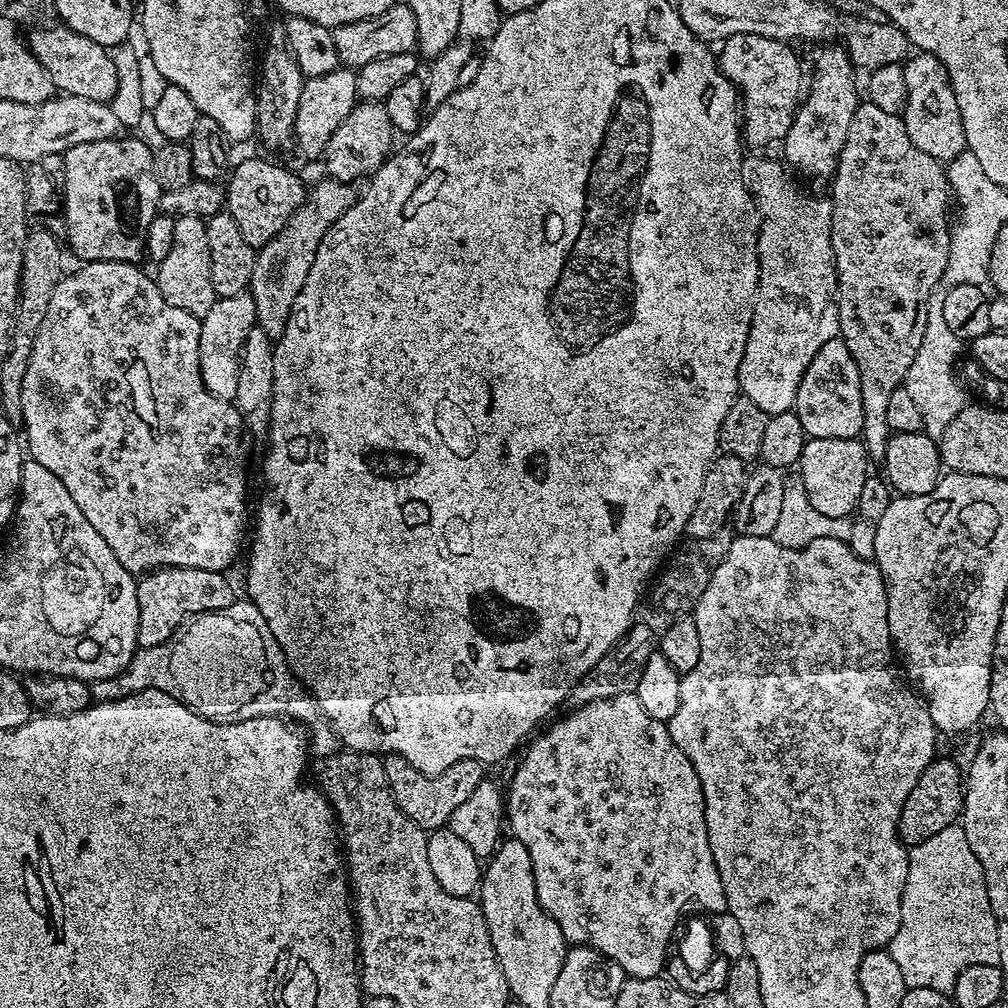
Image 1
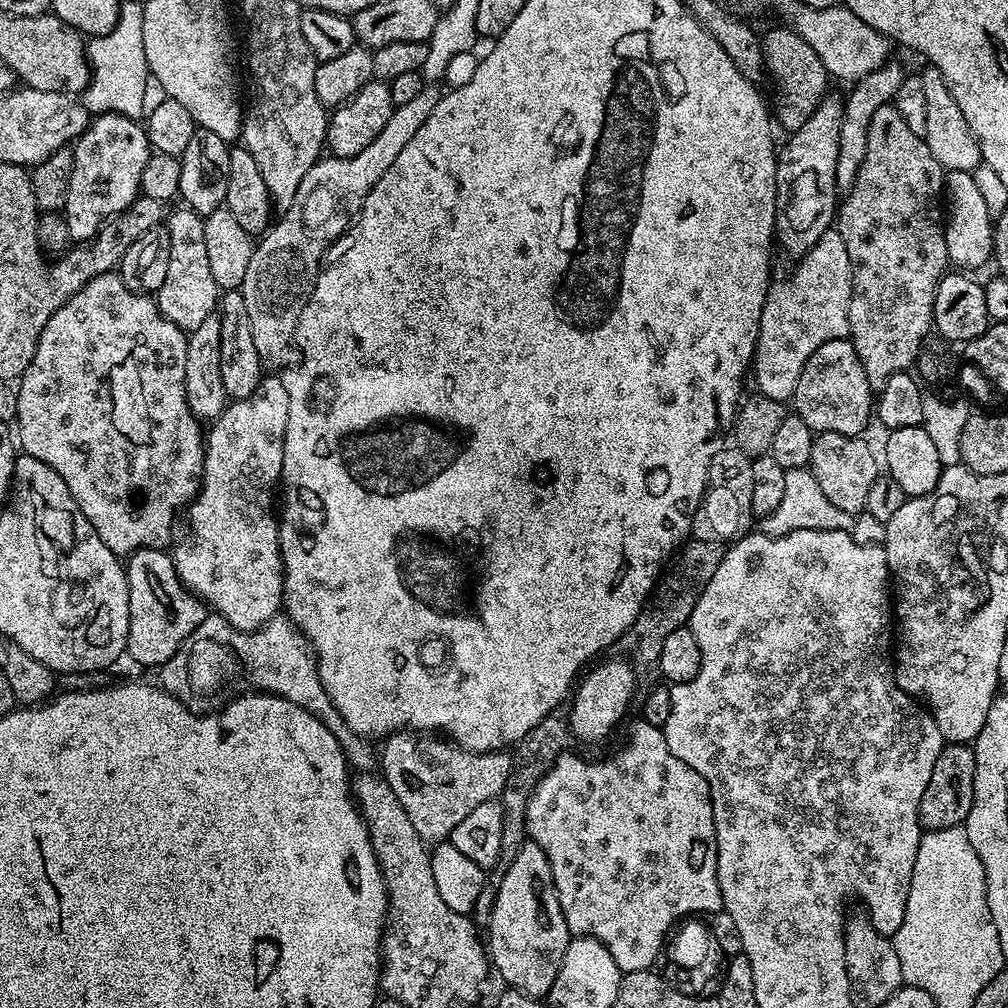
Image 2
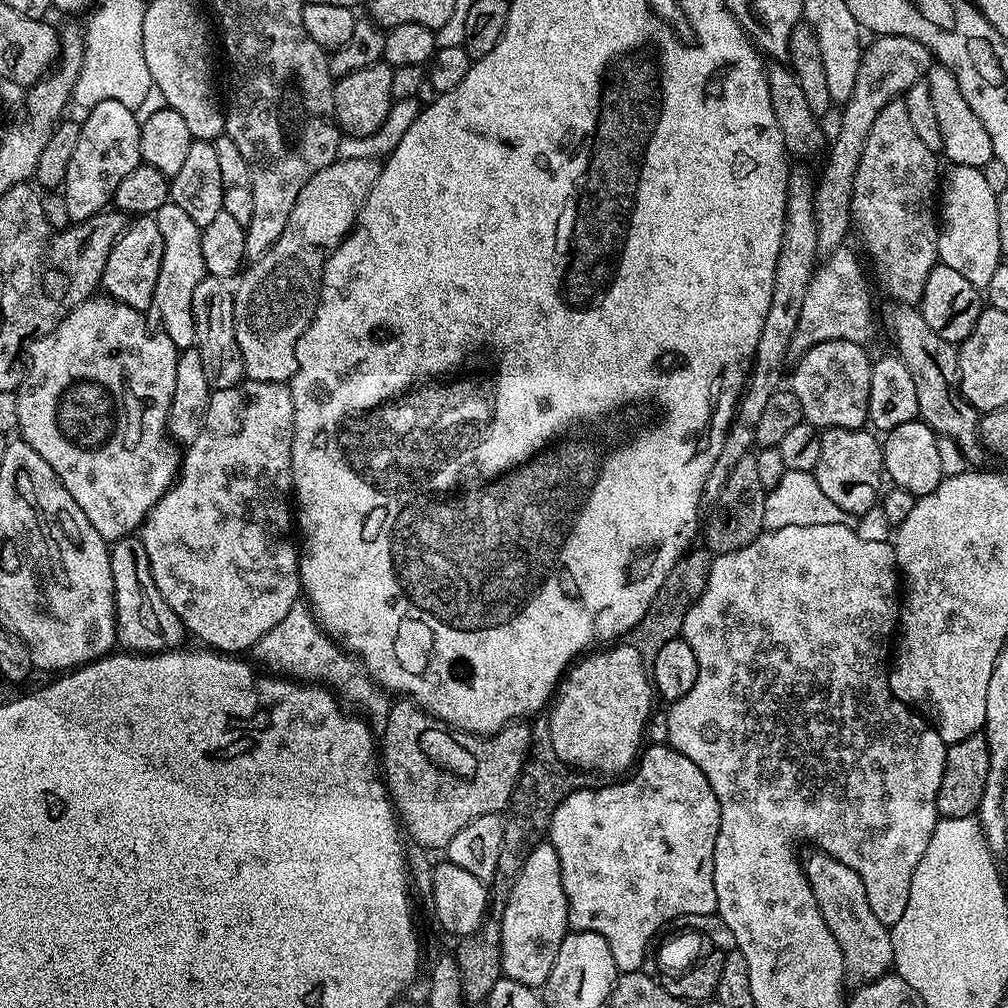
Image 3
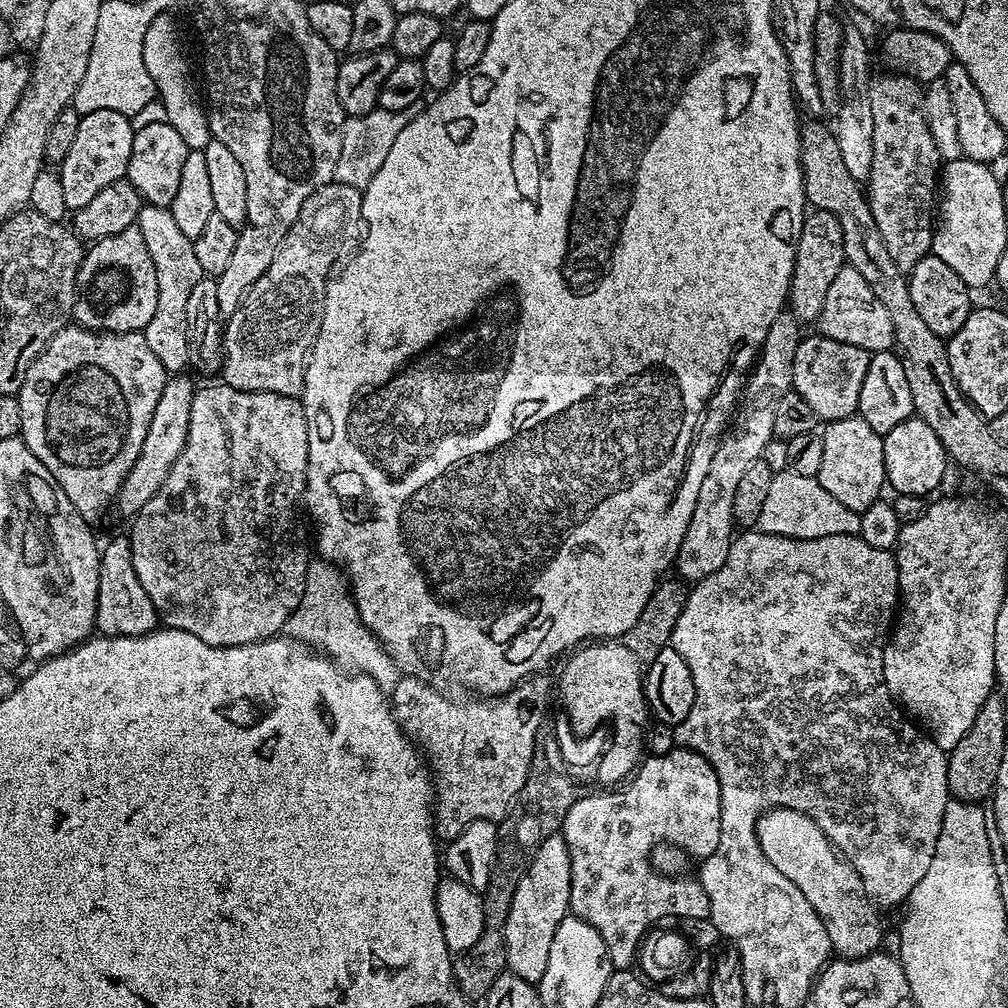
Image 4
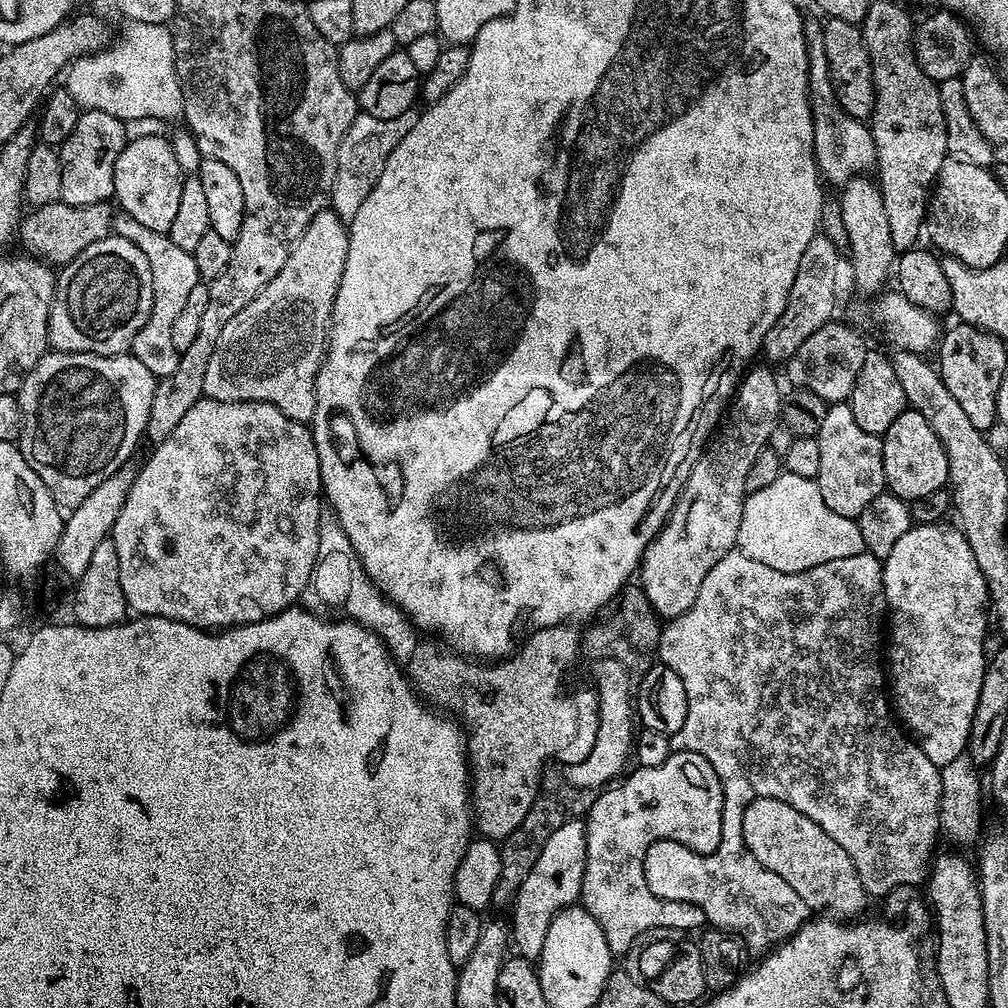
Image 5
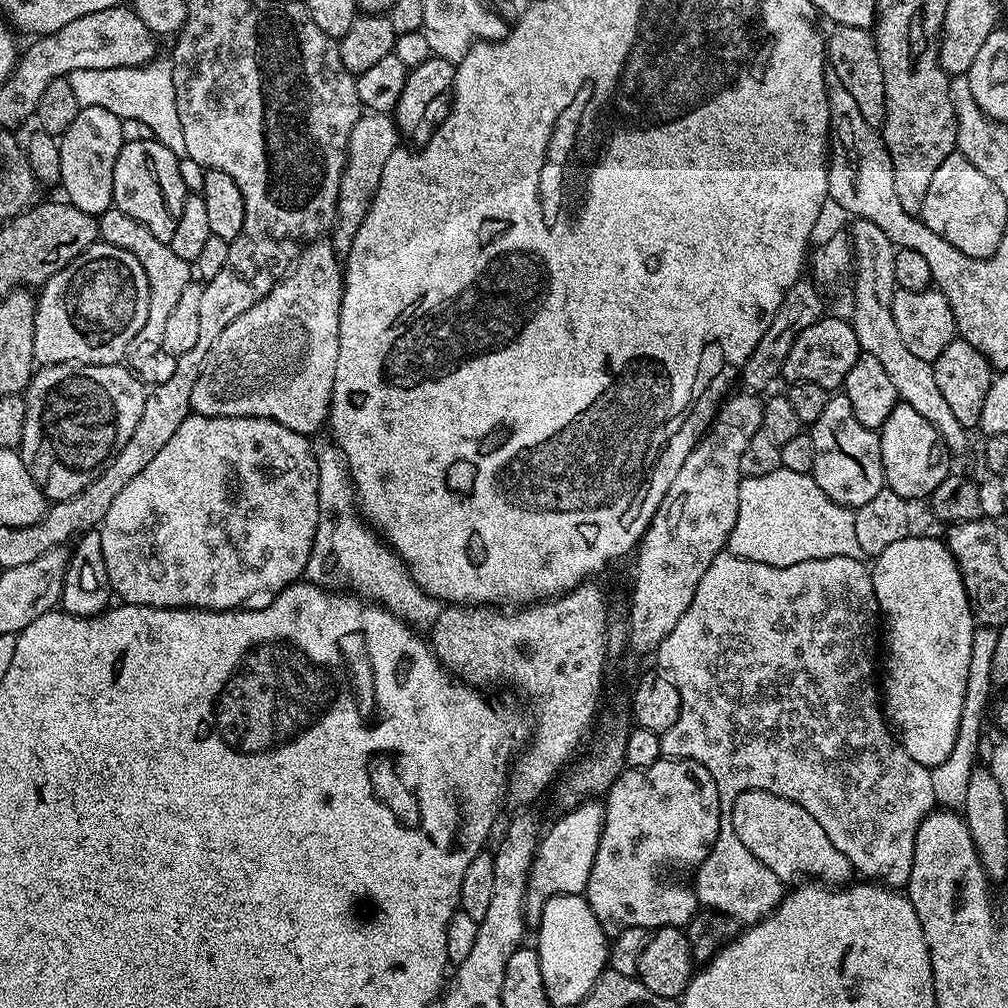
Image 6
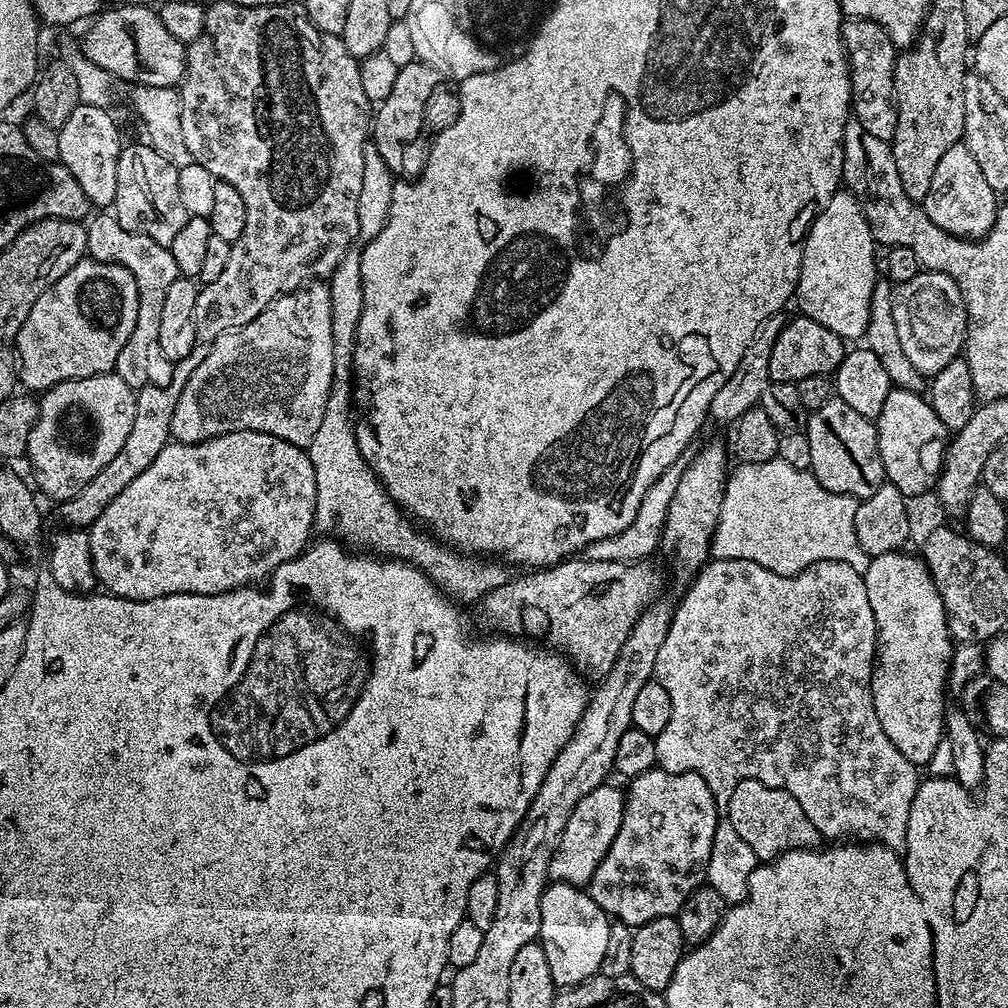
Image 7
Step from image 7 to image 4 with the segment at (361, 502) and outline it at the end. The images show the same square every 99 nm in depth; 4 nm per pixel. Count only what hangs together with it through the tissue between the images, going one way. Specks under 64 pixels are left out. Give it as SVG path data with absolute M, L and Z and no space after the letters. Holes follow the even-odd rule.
M420 101L408 106L405 110L390 111L377 107L365 115L347 117L343 124L342 147L335 166L335 181L351 188L364 189L382 163L386 162L395 139L414 118L418 118L418 115L424 112L425 107L425 103ZM323 558L309 559L302 598L294 614L290 614L284 623L283 631L292 639L327 656L344 671L369 676L386 694L391 694L394 686L398 686L402 675L400 667L380 645L379 638L362 622L352 600L350 585L335 563Z

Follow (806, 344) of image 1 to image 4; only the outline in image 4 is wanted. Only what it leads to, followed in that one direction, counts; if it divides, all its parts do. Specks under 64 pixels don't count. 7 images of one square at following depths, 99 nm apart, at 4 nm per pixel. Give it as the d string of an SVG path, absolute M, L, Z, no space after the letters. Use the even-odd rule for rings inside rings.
M847 266L838 270L838 275L834 277L834 283L826 294L826 302L822 305L821 314L814 324L815 327L820 327L817 328L819 335L834 338L834 342L858 346L869 354L889 351L896 343L894 322L890 322L890 313L886 306L878 302L878 297L862 279L862 274Z

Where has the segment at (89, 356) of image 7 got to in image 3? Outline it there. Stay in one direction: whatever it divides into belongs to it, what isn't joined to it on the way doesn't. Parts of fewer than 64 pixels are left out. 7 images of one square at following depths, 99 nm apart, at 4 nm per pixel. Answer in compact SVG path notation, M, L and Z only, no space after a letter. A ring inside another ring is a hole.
M155 215L135 217L124 229L124 233L114 242L110 256L106 258L104 273L100 278L103 291L113 300L122 302L130 308L137 308L139 312L147 313L152 306L154 286L158 282L158 270L162 266L162 234L158 231Z

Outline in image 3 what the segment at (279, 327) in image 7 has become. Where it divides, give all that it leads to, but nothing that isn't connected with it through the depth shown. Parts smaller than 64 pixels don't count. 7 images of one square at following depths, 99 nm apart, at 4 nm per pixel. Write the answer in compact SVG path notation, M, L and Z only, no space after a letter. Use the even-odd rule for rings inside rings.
M337 158L330 166L318 170L318 174L314 174L314 178L302 186L302 194L298 194L298 202L294 202L294 210L290 210L290 218L286 218L286 230L282 230L278 242L274 242L274 246L270 246L262 258L251 261L243 269L239 277L240 285L237 283L234 288L234 334L242 350L247 379L279 384L291 381L298 366L296 347L310 326L320 300L324 264L339 248L344 237L355 229L380 170L381 165L375 159L368 158Z

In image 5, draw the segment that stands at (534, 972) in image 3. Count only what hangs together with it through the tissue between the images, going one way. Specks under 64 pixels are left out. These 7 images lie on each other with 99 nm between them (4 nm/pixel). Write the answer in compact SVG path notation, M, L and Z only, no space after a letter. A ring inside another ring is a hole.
M570 819L553 830L538 854L533 869L526 875L521 888L515 892L510 905L510 944L515 955L533 962L539 961L546 942L550 922L564 908L571 908L580 899L582 874L586 862L586 834L583 819Z

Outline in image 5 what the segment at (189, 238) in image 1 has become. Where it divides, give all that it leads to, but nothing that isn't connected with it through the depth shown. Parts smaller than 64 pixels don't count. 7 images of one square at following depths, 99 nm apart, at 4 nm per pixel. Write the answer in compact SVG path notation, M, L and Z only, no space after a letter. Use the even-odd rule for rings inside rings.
M123 214L117 215L114 220L115 235L126 238L146 254L146 262L150 262L150 278L152 279L152 289L154 298L150 306L150 318L146 318L146 326L134 334L134 342L130 349L130 354L150 370L154 377L169 376L174 374L174 370L180 361L180 352L174 350L174 321L178 314L186 306L188 297L194 286L198 286L202 281L198 274L198 266L190 252L182 250L182 246L174 246L174 242L163 232L149 230L142 226L142 222L134 222L134 218Z

